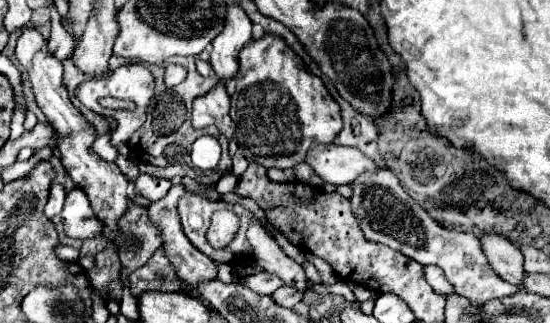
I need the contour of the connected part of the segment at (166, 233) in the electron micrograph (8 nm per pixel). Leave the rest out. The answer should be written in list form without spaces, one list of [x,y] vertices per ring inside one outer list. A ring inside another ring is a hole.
[[[183,184],[173,186],[165,198],[161,198],[159,202],[153,202],[153,204],[147,206],[147,214],[149,214],[151,224],[157,226],[159,234],[161,234],[161,238],[163,238],[161,250],[165,250],[165,256],[167,256],[169,262],[173,262],[173,266],[177,268],[177,276],[179,276],[189,288],[195,288],[197,282],[215,278],[215,276],[217,276],[217,268],[215,268],[215,264],[211,262],[209,256],[199,254],[199,250],[189,242],[189,238],[185,238],[185,232],[181,230],[181,222],[179,222],[179,214],[177,214],[177,200],[179,200],[183,194],[187,194],[187,190],[185,190]]]

